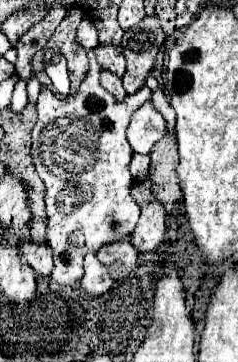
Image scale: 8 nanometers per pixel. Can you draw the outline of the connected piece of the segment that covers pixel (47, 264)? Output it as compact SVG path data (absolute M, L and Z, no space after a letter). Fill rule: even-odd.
M19 241L25 261L37 271L37 275L49 275L53 271L53 251L47 243Z

